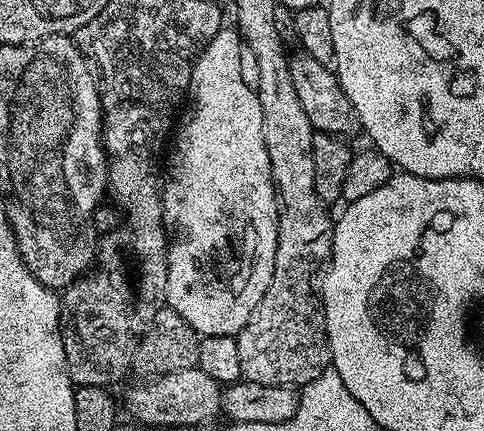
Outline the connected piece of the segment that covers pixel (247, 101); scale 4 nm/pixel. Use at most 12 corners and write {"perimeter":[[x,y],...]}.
{"perimeter":[[223,26],[160,188],[165,303],[237,337],[272,282],[264,114]]}

